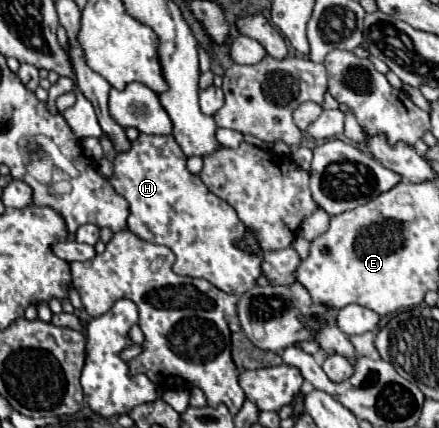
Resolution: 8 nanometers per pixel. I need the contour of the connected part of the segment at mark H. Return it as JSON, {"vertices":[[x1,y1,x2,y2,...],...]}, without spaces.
{"vertices":[[139,134,139,138,131,142,131,150,125,154,117,154,113,162,113,188,129,202,129,230,147,242,171,248,171,252,177,258,173,264,175,274,205,278,219,290,235,296,245,294,257,284,257,278,263,276,263,256,259,252,259,246,257,252,247,252,237,246,247,226,239,220,231,204,211,194,201,182,201,178,185,168,187,156,183,154,183,150,179,150,179,144,173,136]]}

